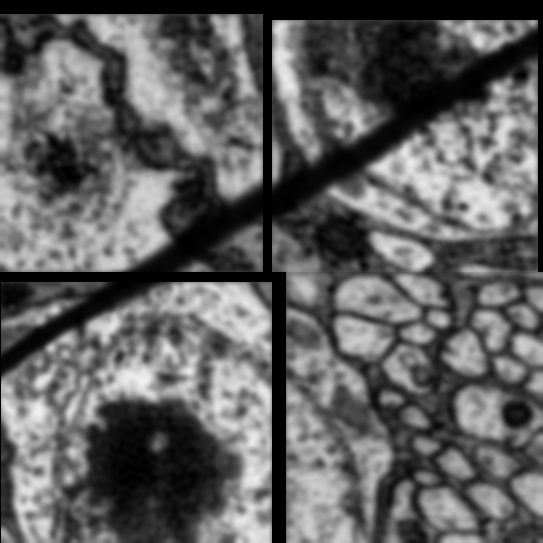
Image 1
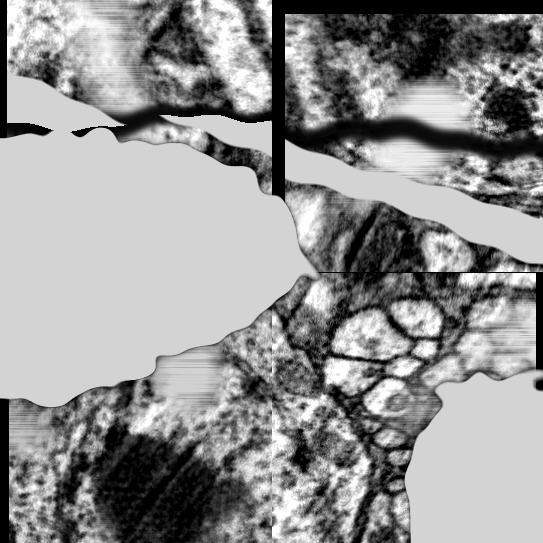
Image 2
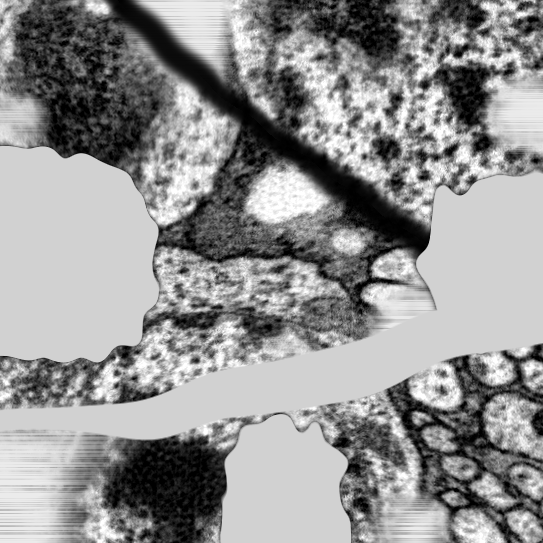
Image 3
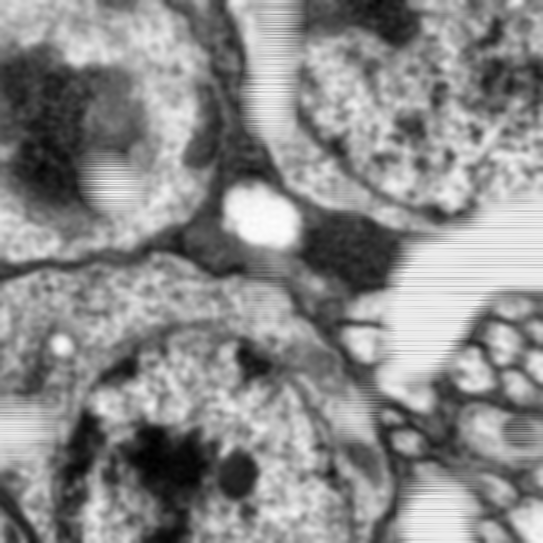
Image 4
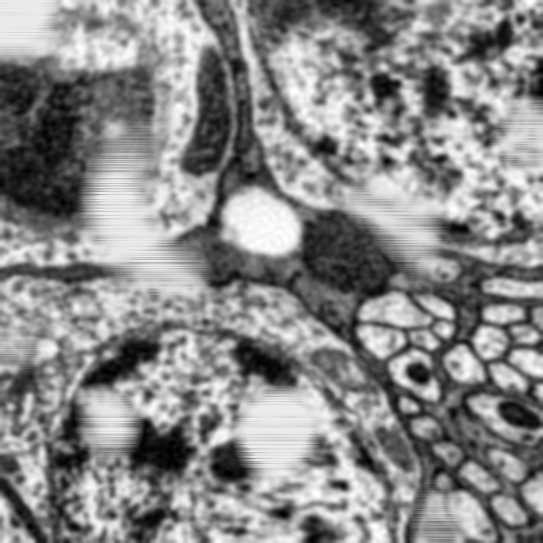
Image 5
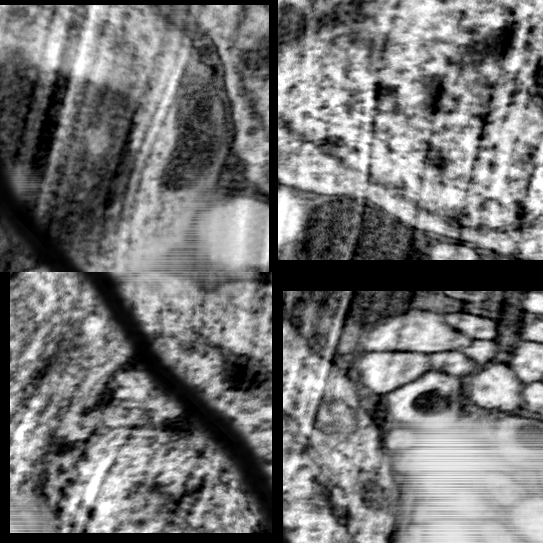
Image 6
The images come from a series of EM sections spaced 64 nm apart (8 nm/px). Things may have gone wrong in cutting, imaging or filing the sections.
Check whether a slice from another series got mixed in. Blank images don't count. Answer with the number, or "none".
none

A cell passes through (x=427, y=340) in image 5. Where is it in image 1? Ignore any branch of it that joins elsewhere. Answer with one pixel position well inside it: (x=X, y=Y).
(x=419, y=336)

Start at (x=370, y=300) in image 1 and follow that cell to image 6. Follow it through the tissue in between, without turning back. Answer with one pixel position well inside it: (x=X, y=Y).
(x=419, y=331)

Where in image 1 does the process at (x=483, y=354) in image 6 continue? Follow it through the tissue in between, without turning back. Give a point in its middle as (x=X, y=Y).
(x=442, y=319)

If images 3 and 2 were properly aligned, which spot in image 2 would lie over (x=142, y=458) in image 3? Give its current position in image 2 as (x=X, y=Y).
(x=131, y=467)

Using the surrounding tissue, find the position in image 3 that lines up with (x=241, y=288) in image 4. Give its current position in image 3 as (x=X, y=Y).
(x=252, y=267)

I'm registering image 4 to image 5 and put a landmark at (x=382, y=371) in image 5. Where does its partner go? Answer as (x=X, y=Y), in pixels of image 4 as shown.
(x=371, y=378)

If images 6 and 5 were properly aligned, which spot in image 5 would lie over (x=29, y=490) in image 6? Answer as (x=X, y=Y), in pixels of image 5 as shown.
(x=41, y=500)

